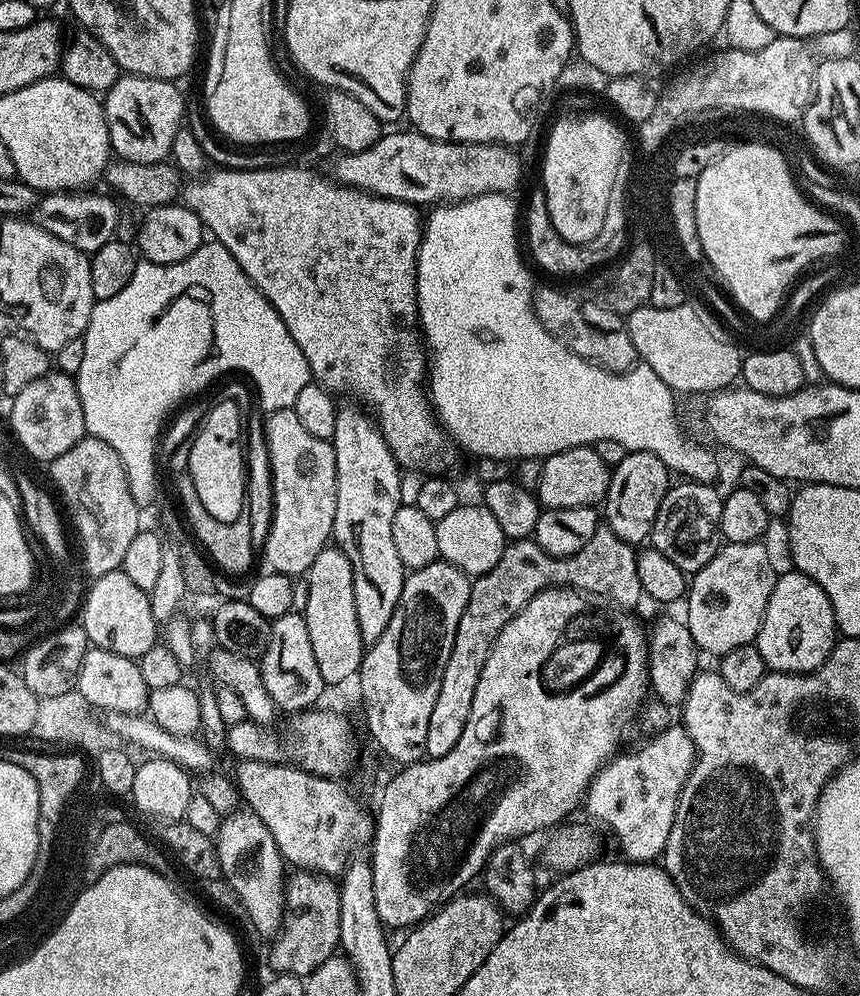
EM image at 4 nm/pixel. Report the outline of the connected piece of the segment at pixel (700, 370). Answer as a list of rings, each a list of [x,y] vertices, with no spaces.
[[[700,302],[669,309],[645,306],[626,318],[630,342],[634,342],[637,357],[676,394],[723,392],[725,388],[733,387],[742,376],[742,352],[736,349],[727,330],[703,306]]]

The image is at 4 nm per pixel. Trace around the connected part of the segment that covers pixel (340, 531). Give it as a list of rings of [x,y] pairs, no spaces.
[[[355,403],[337,407],[338,422],[334,425],[334,434],[332,435],[332,449],[334,450],[334,458],[336,459],[336,469],[338,470],[338,502],[334,510],[334,526],[332,527],[332,540],[335,547],[340,548],[350,558],[352,569],[354,570],[354,604],[358,606],[358,626],[362,630],[362,638],[365,645],[372,645],[375,640],[382,638],[382,634],[386,630],[386,626],[390,626],[390,618],[394,614],[394,610],[398,606],[398,598],[402,594],[402,586],[406,569],[402,558],[398,558],[398,550],[394,547],[394,534],[391,528],[394,527],[394,514],[400,509],[400,478],[402,475],[401,465],[397,464],[394,454],[390,450],[390,446],[386,442],[386,438],[380,432],[380,426],[375,419],[363,407],[357,406]]]

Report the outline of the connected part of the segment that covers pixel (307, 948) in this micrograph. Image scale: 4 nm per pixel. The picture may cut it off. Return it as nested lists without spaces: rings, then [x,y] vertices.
[[[296,870],[284,885],[284,923],[271,941],[268,964],[277,973],[289,972],[306,978],[326,962],[340,946],[340,890],[337,881],[318,872]]]

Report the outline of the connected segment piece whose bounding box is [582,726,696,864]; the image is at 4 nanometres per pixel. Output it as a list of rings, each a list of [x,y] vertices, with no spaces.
[[[673,726],[666,730],[666,734],[645,739],[643,743],[641,748],[636,748],[633,752],[621,751],[613,756],[608,765],[592,779],[588,794],[582,801],[583,807],[588,807],[589,814],[597,820],[595,823],[601,829],[609,828],[616,835],[616,840],[620,843],[619,855],[633,864],[656,862],[663,857],[664,847],[670,838],[670,826],[674,826],[678,798],[686,786],[686,778],[690,778],[690,770],[696,761],[696,747],[688,731],[682,726]]]

